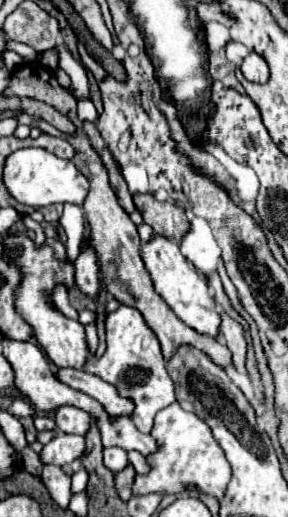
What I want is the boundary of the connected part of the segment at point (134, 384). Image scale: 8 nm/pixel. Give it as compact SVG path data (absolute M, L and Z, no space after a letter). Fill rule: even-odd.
M121 305L117 311L109 313L105 327L107 351L101 359L89 359L85 363L85 371L99 375L103 381L115 385L123 397L133 399L135 411L131 413L131 419L139 431L149 433L157 411L165 409L175 401L175 385L167 373L159 339L155 337L153 329L143 321L143 315L129 305Z

